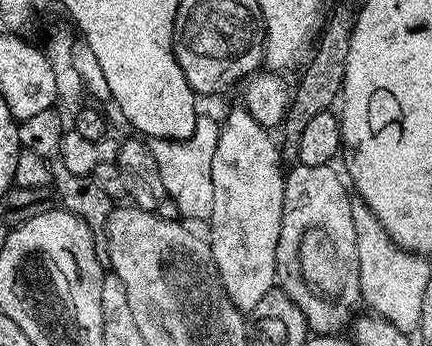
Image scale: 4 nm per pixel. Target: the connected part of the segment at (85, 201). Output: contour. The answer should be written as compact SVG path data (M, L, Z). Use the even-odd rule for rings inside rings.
M55 107L37 113L35 116L19 121L17 125L19 132L19 142L21 147L42 156L43 160L50 163L52 172L53 187L60 192L61 207L76 214L90 228L92 239L95 241L95 256L105 270L111 267L109 260L108 242L106 240L106 224L114 209L112 198L108 197L105 191L91 175L73 174L66 167L66 162L62 160L61 140L64 139L65 132L62 128L62 120Z

